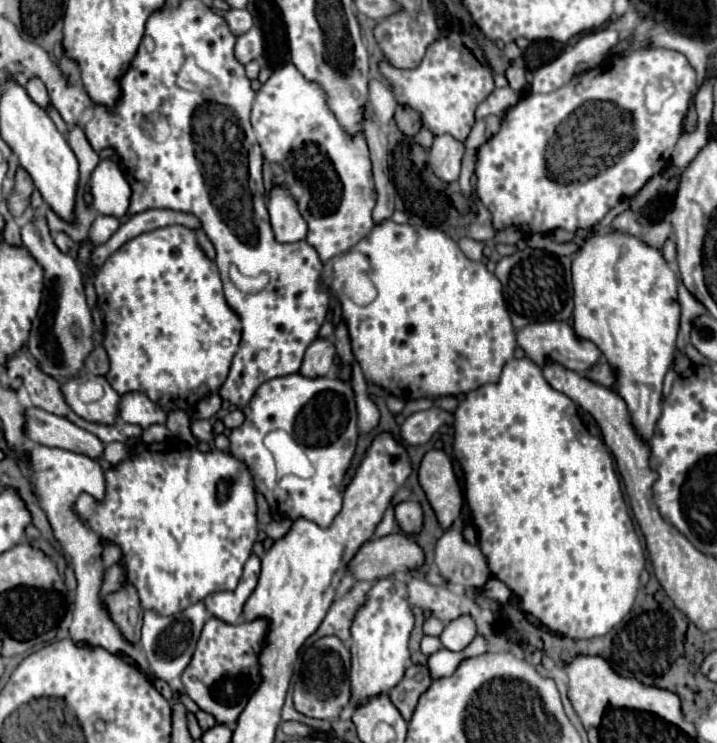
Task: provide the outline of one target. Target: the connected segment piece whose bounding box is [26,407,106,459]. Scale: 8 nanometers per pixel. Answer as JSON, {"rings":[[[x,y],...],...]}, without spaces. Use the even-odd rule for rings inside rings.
{"rings":[[[36,407],[26,409],[26,435],[40,445],[68,449],[92,459],[100,459],[106,447],[96,435],[80,429],[68,419],[38,411]]]}

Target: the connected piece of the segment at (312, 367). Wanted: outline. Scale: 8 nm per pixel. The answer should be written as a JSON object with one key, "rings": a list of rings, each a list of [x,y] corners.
{"rings":[[[316,339],[304,355],[302,375],[328,375],[336,357],[336,347],[330,339]]]}

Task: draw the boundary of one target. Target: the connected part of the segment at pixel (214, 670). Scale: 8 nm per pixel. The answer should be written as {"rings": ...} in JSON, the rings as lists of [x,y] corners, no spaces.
{"rings":[[[210,617],[202,635],[198,639],[198,647],[194,651],[194,659],[190,667],[182,673],[184,693],[206,713],[210,713],[216,723],[234,725],[244,711],[250,695],[260,687],[260,653],[264,649],[264,641],[268,637],[270,623],[264,617],[254,621],[244,621],[238,625],[230,625],[216,617]]]}

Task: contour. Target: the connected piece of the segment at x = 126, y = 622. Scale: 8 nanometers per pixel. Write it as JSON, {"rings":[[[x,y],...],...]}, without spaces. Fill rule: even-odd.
{"rings":[[[126,583],[120,591],[106,595],[104,603],[110,609],[110,615],[112,615],[114,623],[120,627],[120,631],[124,633],[124,637],[130,643],[138,645],[138,635],[140,635],[140,627],[142,627],[144,609],[140,607],[136,587]]]}

